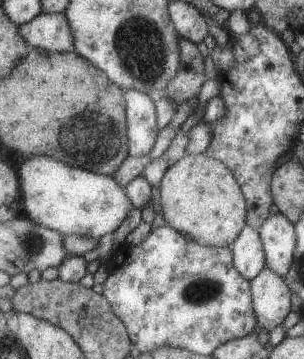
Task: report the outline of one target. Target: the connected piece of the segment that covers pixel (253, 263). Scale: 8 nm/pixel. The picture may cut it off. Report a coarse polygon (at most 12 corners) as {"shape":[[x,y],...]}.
{"shape":[[250,224],[229,249],[245,280],[267,266],[260,234]]}

